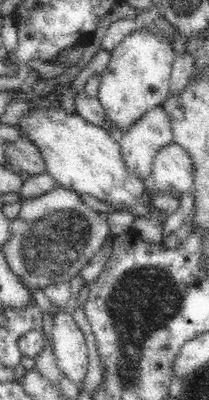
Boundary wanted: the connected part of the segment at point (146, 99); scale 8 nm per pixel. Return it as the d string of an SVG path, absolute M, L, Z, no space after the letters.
M147 28L132 30L114 47L108 66L100 73L97 94L97 99L106 109L108 121L112 121L114 127L126 133L146 112L164 103L177 55L169 36L160 36L159 32L150 32Z

